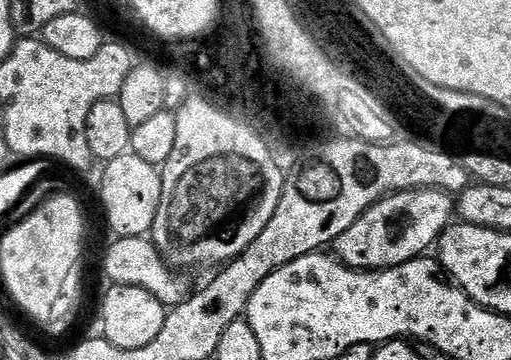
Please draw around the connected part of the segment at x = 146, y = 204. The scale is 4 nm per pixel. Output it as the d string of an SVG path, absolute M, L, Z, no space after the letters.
M124 152L119 158L108 161L104 165L105 173L101 176L101 204L105 207L105 220L114 233L114 237L143 236L148 237L153 231L155 214L159 214L159 194L163 194L163 182L158 168L149 162L143 162L133 152Z

